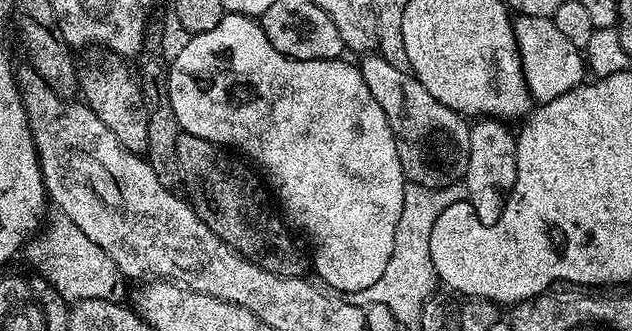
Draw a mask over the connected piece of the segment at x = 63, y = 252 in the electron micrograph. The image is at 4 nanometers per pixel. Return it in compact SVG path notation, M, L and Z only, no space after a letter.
M59 213L53 214L52 224L45 226L39 233L31 236L26 243L28 263L65 301L79 301L81 299L111 299L115 300L123 293L124 287L120 270L112 264L110 257L70 217Z

